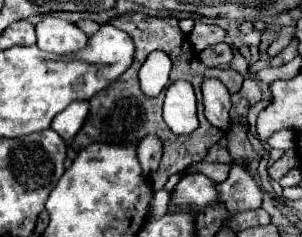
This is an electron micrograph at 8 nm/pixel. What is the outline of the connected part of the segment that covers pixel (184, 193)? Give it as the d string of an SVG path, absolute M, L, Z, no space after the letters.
M191 173L181 179L181 183L171 193L171 205L169 211L175 211L177 205L191 205L197 213L201 207L217 201L215 183L205 177L203 173Z

